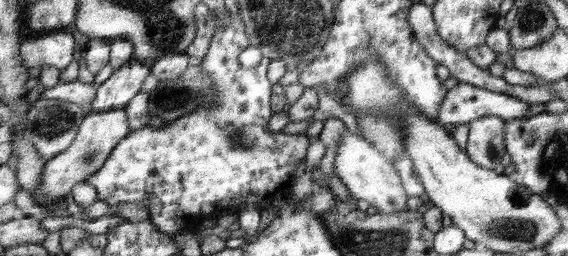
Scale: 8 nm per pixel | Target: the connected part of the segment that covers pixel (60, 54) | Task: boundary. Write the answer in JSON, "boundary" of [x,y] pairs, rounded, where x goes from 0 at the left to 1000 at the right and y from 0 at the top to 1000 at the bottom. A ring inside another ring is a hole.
{"boundary":[[[118,117],[92,121],[90,129],[60,133],[67,148],[42,160],[33,180],[39,258],[48,270],[72,258],[93,258],[113,277],[125,242],[132,238],[136,176],[127,133]]]}

